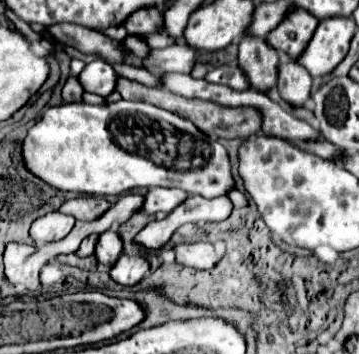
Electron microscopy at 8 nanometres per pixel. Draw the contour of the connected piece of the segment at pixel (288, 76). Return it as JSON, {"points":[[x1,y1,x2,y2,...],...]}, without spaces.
{"points":[[295,61,281,63,277,91,287,105,303,107,309,101,311,87,313,87,313,79,311,75,307,75,305,67,299,67,299,63]]}

